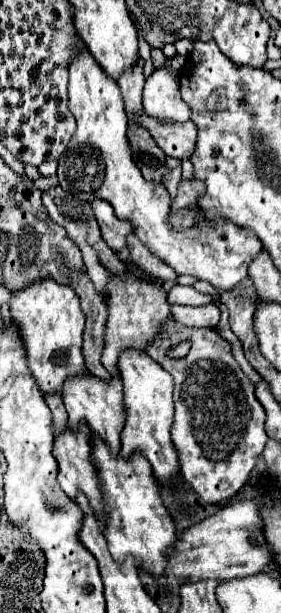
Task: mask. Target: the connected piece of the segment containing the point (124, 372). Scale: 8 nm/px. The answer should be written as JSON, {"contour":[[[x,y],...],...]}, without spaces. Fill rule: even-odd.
{"contour":[[[125,351],[119,357],[119,369],[123,379],[123,395],[127,407],[127,421],[121,431],[121,455],[131,459],[133,453],[141,453],[153,467],[157,481],[171,489],[181,473],[181,463],[177,457],[177,447],[171,441],[171,425],[173,425],[173,377],[149,355],[139,351]]]}

